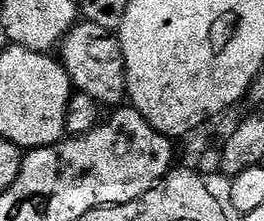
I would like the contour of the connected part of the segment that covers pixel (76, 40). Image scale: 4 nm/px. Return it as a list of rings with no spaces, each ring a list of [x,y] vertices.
[[[86,22],[76,23],[61,45],[61,63],[78,91],[89,94],[100,106],[119,106],[127,100],[127,71],[119,37],[112,29]]]

